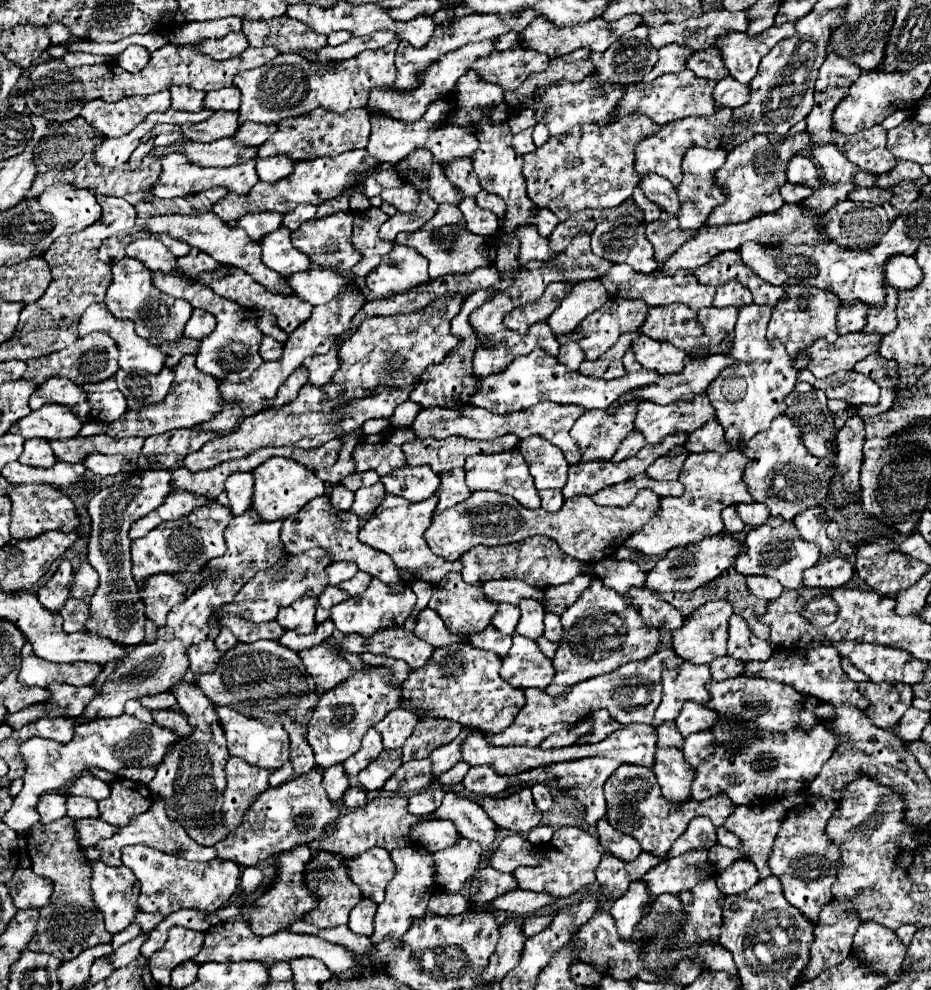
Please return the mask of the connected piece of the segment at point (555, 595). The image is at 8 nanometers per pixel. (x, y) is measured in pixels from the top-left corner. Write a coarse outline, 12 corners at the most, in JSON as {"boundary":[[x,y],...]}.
{"boundary":[[579,574],[561,588],[547,588],[545,610],[561,616],[581,596],[591,576]]}

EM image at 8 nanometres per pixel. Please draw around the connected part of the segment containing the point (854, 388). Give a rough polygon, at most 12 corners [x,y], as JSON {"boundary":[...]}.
{"boundary":[[839,372],[817,390],[849,406],[877,404],[879,386],[863,374]]}

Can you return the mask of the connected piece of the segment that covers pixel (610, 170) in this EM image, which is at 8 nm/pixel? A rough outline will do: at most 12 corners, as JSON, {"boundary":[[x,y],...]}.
{"boundary":[[577,124],[525,154],[533,204],[561,222],[615,208],[659,124]]}

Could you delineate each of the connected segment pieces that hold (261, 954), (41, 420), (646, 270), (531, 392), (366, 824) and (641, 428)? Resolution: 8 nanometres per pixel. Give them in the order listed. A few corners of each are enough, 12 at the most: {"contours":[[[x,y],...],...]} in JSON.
{"contours":[[[245,920],[205,932],[205,962],[255,960],[271,968],[317,958],[333,974],[359,966],[355,954],[319,936],[281,930],[257,936]],[[45,404],[9,432],[25,440],[69,440],[81,420],[67,406]],[[605,220],[591,250],[641,274],[659,268],[641,220]],[[541,348],[477,384],[495,414],[545,400],[605,410],[657,376],[587,378]],[[405,796],[375,798],[343,814],[333,830],[311,842],[355,858],[373,846],[411,846],[423,818]],[[707,394],[667,406],[639,402],[635,430],[649,444],[691,434],[715,408]]]}

